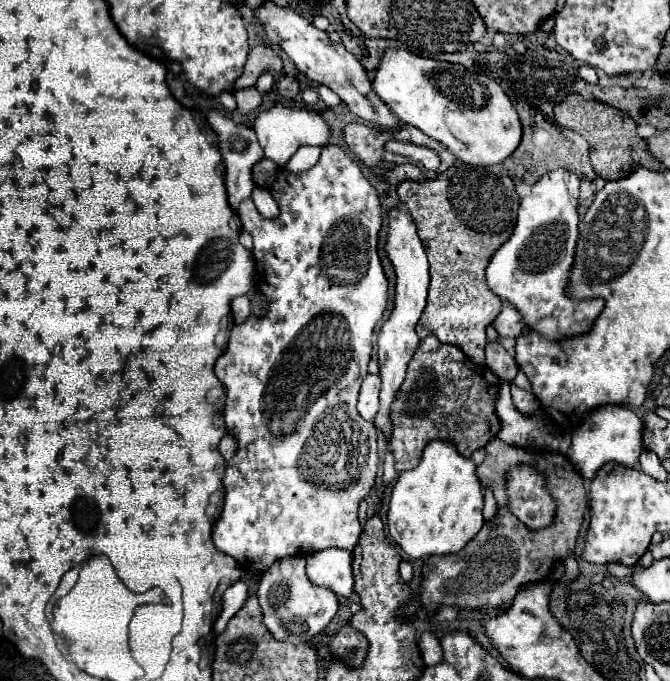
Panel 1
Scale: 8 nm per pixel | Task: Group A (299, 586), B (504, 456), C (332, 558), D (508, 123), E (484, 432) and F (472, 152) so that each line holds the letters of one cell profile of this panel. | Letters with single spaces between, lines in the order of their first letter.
A
B
C
D F
E

